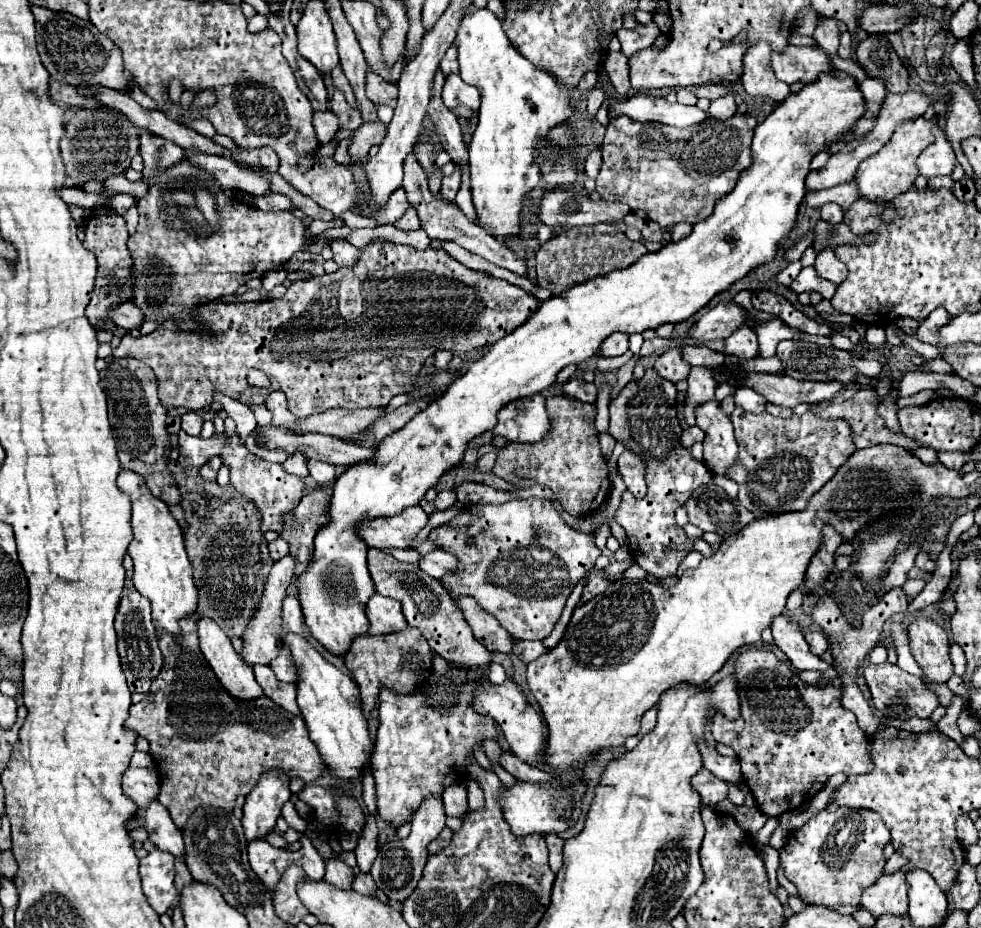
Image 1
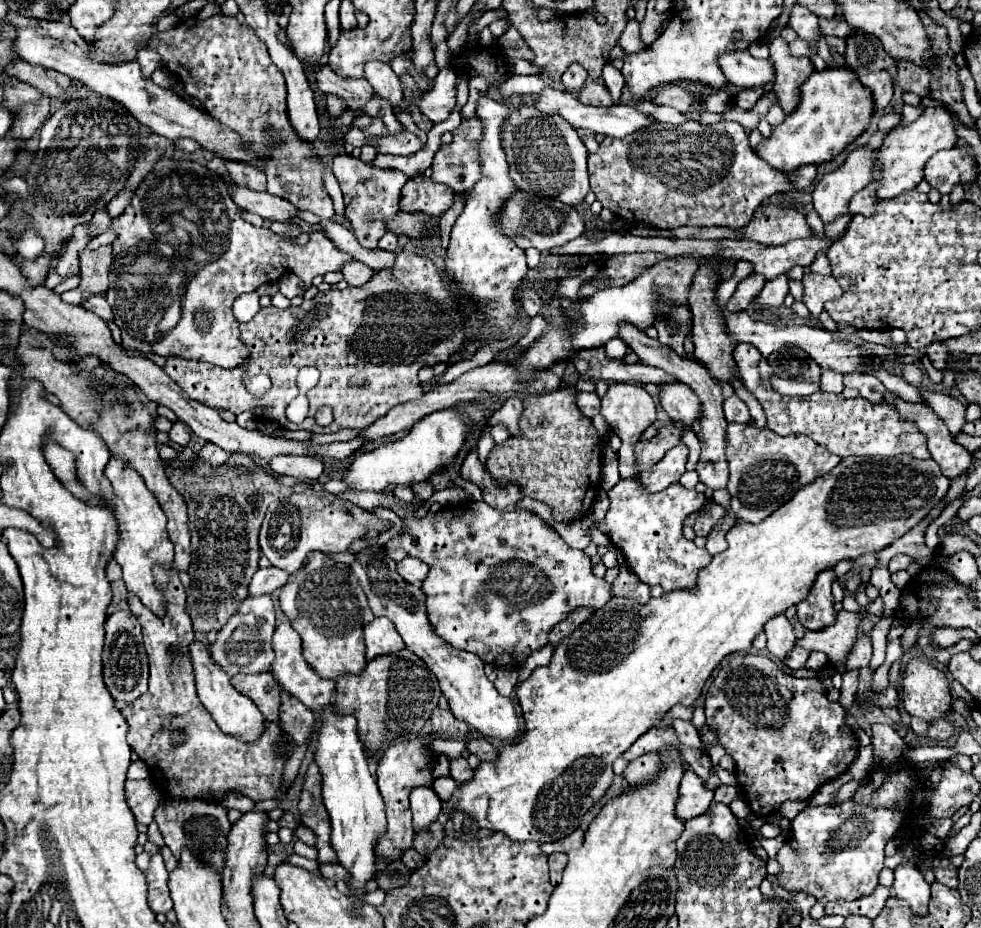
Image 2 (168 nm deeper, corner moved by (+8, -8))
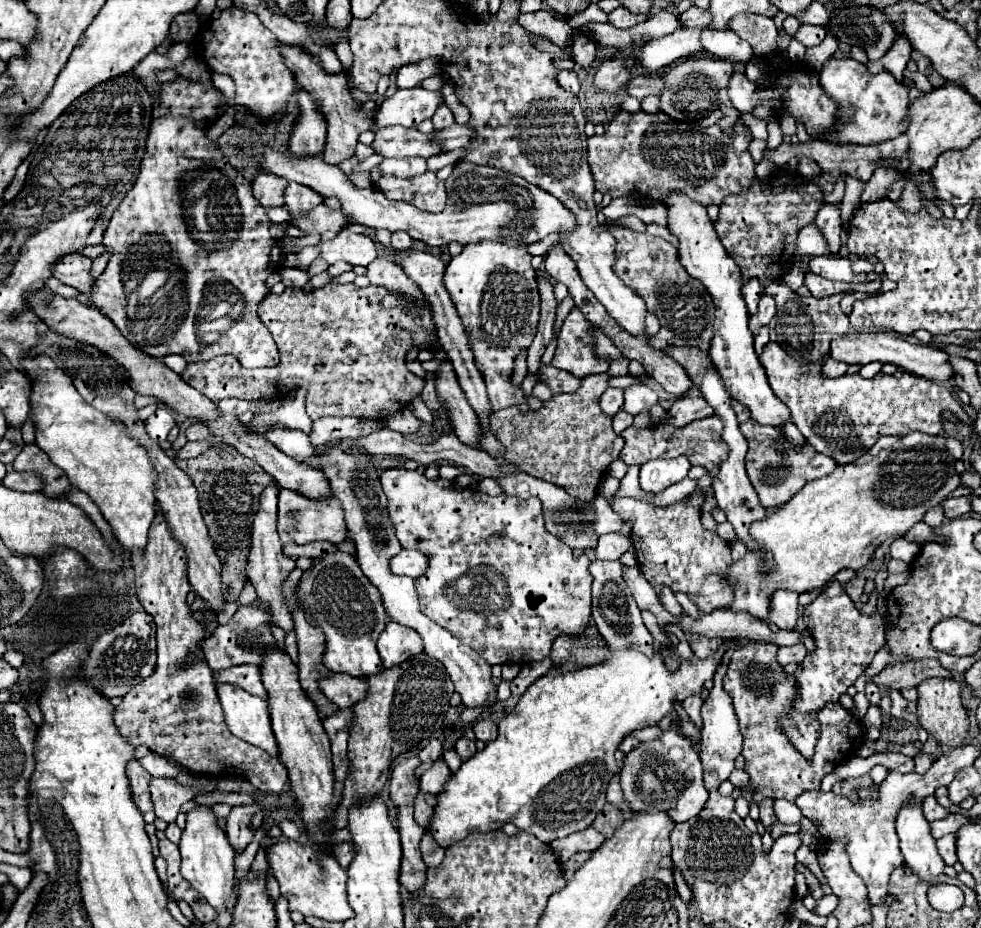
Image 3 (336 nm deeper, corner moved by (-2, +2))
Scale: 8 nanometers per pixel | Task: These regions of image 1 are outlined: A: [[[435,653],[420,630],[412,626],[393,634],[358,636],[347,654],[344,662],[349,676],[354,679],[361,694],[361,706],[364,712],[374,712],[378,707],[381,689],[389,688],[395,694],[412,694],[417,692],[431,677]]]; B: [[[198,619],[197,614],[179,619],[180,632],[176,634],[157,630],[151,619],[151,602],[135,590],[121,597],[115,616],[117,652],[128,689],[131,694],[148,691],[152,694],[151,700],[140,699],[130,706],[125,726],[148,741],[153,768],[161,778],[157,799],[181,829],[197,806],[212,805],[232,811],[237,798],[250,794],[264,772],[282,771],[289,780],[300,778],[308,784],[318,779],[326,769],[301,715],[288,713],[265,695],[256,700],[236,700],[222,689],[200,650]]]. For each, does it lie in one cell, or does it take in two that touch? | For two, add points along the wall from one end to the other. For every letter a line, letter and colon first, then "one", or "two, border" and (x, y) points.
A: one
B: two, border (157, 630), (155, 636), (162, 662), (161, 668), (151, 681), (149, 690)

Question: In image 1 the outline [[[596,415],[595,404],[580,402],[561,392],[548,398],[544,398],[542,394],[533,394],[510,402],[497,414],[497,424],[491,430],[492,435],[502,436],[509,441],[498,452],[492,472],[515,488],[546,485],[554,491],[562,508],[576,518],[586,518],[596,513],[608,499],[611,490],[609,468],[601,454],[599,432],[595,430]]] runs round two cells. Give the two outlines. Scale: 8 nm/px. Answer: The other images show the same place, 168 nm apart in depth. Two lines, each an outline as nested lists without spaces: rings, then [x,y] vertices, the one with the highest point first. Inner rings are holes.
[[[561,392],[554,396],[548,396],[545,400],[550,427],[544,438],[531,443],[509,442],[498,452],[492,472],[515,488],[525,489],[534,484],[546,485],[554,491],[557,501],[560,501],[562,508],[568,514],[576,518],[586,518],[601,509],[611,490],[609,468],[606,466],[606,459],[601,454],[599,432],[595,430],[597,408],[595,404],[580,402],[580,400],[565,396]]]
[[[533,394],[519,398],[504,406],[497,414],[497,424],[491,430],[492,435],[502,436],[509,442],[531,443],[544,438],[550,427],[549,414],[542,394]]]

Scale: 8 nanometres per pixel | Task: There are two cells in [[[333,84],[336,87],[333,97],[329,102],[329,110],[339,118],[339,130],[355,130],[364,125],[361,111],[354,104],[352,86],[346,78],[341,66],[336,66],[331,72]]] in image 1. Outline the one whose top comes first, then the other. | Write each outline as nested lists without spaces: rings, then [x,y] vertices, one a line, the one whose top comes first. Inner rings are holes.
[[[336,66],[333,68],[331,72],[332,80],[334,81],[333,84],[336,87],[336,89],[340,90],[340,93],[344,96],[344,99],[350,107],[355,106],[354,104],[354,95],[352,91],[352,86],[350,85],[350,82],[348,81],[348,78],[346,78],[344,72],[342,71],[341,66]]]
[[[335,89],[333,95],[329,102],[329,110],[339,118],[339,130],[352,130],[355,133],[355,130],[361,128],[365,123],[361,111],[356,106],[350,107],[340,90]]]

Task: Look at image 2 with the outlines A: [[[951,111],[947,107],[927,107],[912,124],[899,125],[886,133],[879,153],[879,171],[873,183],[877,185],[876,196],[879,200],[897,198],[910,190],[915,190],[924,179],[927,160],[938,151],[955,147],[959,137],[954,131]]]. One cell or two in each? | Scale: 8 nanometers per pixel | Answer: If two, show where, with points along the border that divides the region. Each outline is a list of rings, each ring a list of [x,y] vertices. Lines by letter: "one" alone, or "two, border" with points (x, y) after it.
A: one

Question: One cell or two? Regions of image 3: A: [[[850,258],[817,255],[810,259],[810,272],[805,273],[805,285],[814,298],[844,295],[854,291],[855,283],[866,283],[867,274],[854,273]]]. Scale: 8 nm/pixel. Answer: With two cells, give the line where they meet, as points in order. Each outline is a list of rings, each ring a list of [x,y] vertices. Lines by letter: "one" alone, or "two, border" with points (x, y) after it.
A: two, border (811, 272), (815, 272), (828, 279), (854, 283)

